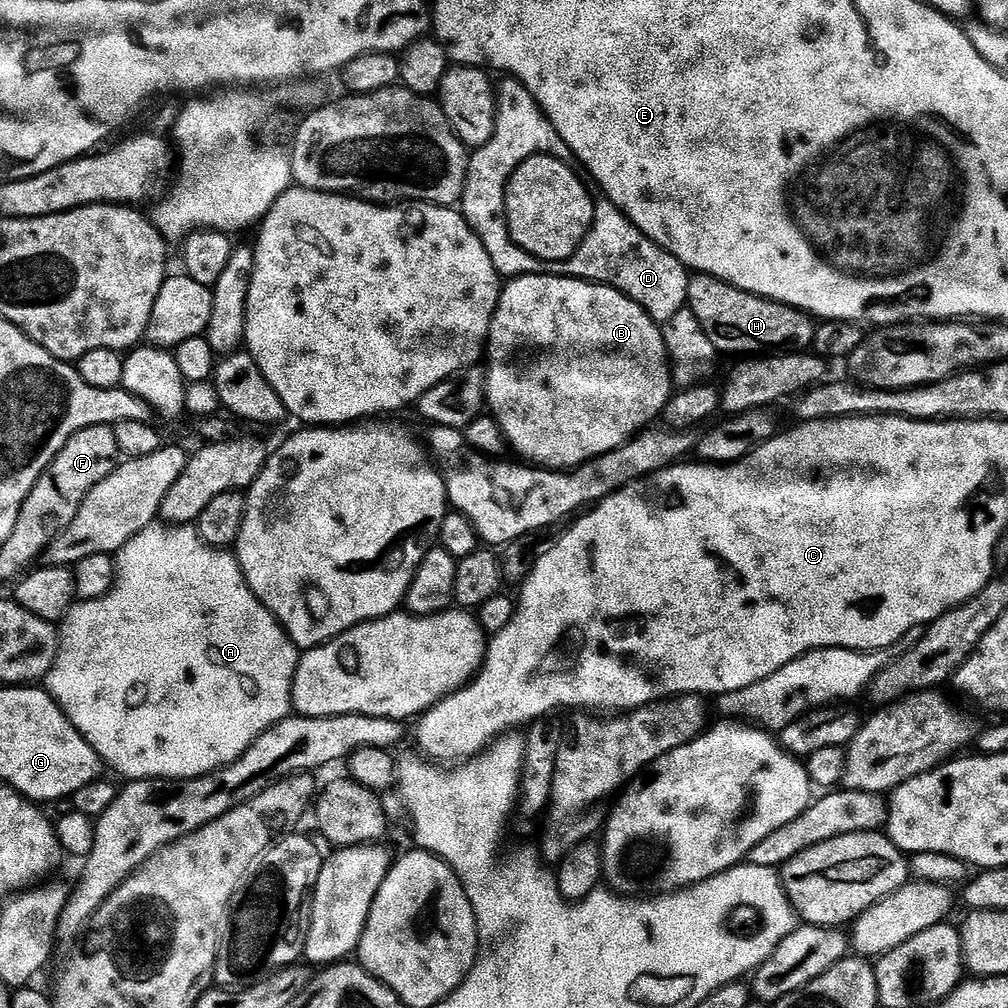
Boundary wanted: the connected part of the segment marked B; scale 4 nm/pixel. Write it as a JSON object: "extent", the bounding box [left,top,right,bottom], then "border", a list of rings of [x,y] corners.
{"extent":[486,274,674,470],"border":[[[537,274],[535,276],[517,276],[509,279],[501,287],[500,301],[490,326],[490,334],[486,345],[486,375],[488,377],[487,411],[498,422],[504,432],[504,439],[517,452],[517,457],[543,466],[549,470],[571,470],[585,464],[587,460],[598,458],[615,448],[621,448],[637,434],[649,427],[651,420],[659,421],[668,401],[674,395],[672,378],[673,365],[670,363],[668,347],[664,341],[661,325],[646,314],[646,310],[638,302],[634,302],[617,288],[609,284],[594,284],[591,280],[577,280],[570,276],[553,276]]]}

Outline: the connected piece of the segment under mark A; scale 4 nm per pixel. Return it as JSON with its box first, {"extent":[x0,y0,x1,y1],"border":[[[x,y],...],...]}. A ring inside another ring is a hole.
{"extent":[46,522,302,780],"border":[[[153,522],[115,553],[116,581],[106,595],[73,603],[58,625],[60,649],[46,677],[46,691],[68,715],[68,721],[90,742],[105,765],[133,780],[189,780],[217,772],[244,753],[270,726],[293,711],[292,687],[302,652],[286,634],[276,615],[250,590],[235,551],[216,548],[201,538],[192,524]]]}

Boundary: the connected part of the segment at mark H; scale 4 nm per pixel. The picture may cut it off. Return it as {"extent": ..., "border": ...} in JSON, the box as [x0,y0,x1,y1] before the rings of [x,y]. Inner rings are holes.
{"extent":[688,274,816,354],"border":[[[696,274],[688,282],[688,309],[702,322],[702,330],[714,342],[717,353],[744,352],[740,354],[783,354],[803,352],[812,348],[816,333],[813,317],[800,308],[767,300],[738,290],[732,284],[713,276]]]}

